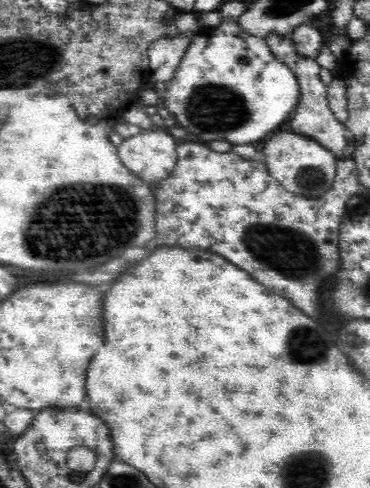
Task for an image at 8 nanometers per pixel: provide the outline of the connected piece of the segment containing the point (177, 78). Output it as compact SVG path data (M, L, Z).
M223 21L211 31L195 35L186 49L173 77L167 81L165 107L174 114L179 127L197 135L201 141L229 141L229 143L253 143L263 137L275 135L290 123L299 105L301 88L296 73L277 59L263 37L255 36L238 23Z

